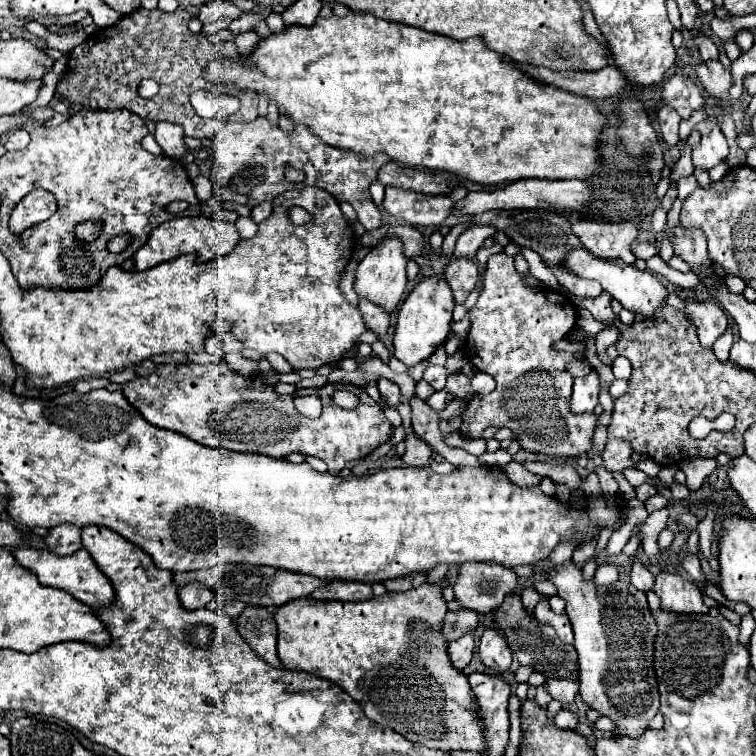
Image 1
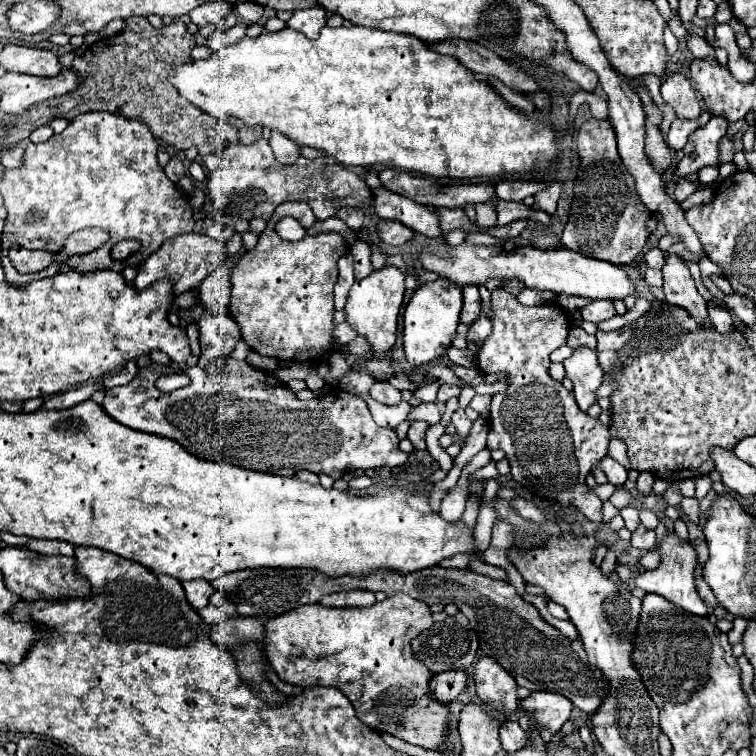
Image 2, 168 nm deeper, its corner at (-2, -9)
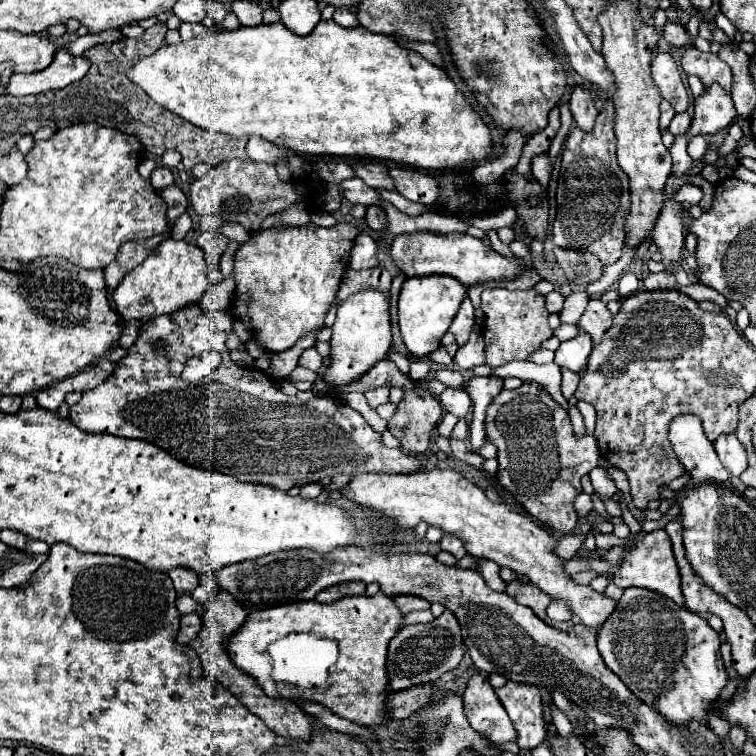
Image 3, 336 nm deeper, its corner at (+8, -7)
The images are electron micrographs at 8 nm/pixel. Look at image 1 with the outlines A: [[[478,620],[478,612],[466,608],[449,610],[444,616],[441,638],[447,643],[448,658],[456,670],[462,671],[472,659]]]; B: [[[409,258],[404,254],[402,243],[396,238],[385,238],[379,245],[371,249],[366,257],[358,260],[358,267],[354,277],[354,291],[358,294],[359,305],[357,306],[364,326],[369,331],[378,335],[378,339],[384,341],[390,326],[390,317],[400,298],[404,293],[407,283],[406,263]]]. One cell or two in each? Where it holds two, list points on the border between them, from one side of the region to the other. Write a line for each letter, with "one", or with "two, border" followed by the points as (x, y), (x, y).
A: two, border (474, 633), (465, 634), (447, 644)
B: two, border (360, 298), (370, 300), (388, 314)

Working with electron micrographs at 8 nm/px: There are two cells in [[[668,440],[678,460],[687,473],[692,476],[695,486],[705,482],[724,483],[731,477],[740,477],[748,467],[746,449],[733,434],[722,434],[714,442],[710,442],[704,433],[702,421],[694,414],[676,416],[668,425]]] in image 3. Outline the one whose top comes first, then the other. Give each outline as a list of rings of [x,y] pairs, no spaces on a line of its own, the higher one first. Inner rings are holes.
[[[694,414],[676,416],[668,425],[668,440],[678,460],[692,476],[695,486],[705,482],[724,483],[731,475],[720,462],[714,445]]]
[[[722,434],[713,442],[714,449],[724,468],[731,477],[740,477],[740,474],[748,467],[746,449],[733,434]]]

